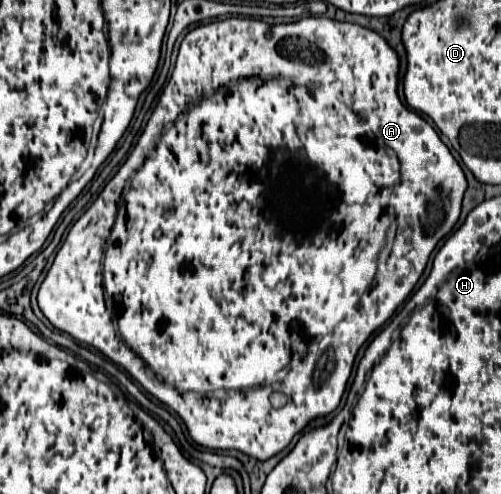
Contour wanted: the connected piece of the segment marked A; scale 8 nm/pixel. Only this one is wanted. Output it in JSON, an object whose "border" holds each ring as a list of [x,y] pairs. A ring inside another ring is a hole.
{"border":[[[231,16],[231,18],[215,20],[215,22],[201,24],[201,26],[193,28],[193,30],[189,30],[185,34],[181,46],[179,46],[179,56],[177,56],[173,74],[171,74],[169,82],[165,84],[163,94],[161,94],[161,98],[159,98],[157,105],[153,109],[137,144],[119,168],[119,172],[107,182],[107,186],[97,196],[97,200],[71,226],[63,246],[59,248],[59,252],[57,252],[57,256],[55,256],[47,276],[45,276],[45,280],[41,282],[39,292],[37,292],[37,304],[39,304],[41,312],[53,324],[53,328],[57,328],[61,332],[67,332],[77,342],[93,346],[103,356],[113,360],[117,366],[123,366],[151,396],[155,396],[159,402],[163,402],[165,406],[175,410],[179,414],[179,418],[185,422],[189,436],[199,446],[205,446],[209,450],[239,450],[239,452],[243,452],[243,454],[247,454],[247,456],[251,456],[255,460],[269,460],[271,456],[279,454],[281,450],[285,450],[291,444],[293,436],[299,434],[311,420],[315,420],[319,416],[327,416],[339,406],[341,396],[343,396],[343,392],[347,388],[347,380],[349,380],[351,370],[353,370],[351,366],[355,362],[355,356],[357,356],[359,348],[365,344],[365,340],[379,326],[383,326],[391,318],[391,314],[397,310],[397,306],[411,294],[411,290],[415,288],[419,276],[423,274],[423,270],[425,270],[427,262],[429,262],[431,252],[453,230],[453,226],[457,224],[459,214],[461,214],[461,200],[463,200],[463,194],[465,194],[465,188],[467,188],[465,174],[463,174],[459,162],[449,152],[449,148],[439,140],[439,134],[433,130],[433,126],[427,124],[417,112],[407,110],[401,104],[401,100],[397,96],[397,82],[399,82],[399,56],[397,56],[397,52],[377,32],[373,32],[369,28],[363,28],[359,24],[337,22],[337,20],[331,20],[331,18],[325,18],[325,16],[305,16],[305,18],[299,18],[299,20],[289,22],[289,24],[273,24],[273,26],[269,26],[269,24],[265,24],[263,20],[257,20],[257,18]],[[67,272],[69,272],[69,304],[67,304],[67,290],[65,290],[65,298],[63,298],[63,274],[67,278]],[[271,392],[283,392],[287,396],[287,406],[283,406],[279,410],[273,408],[271,402],[269,402]]]}

